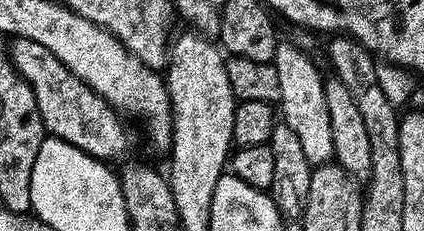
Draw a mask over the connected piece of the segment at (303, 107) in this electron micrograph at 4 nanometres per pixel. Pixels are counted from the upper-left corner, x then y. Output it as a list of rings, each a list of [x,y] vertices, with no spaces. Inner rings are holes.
[[[292,41],[278,42],[273,54],[273,68],[279,73],[281,98],[279,111],[283,114],[283,122],[291,125],[291,130],[299,136],[303,153],[307,153],[307,161],[311,165],[328,163],[333,159],[333,138],[331,137],[331,117],[327,113],[327,97],[323,75],[317,72],[317,67],[312,63],[310,52],[302,51]]]

